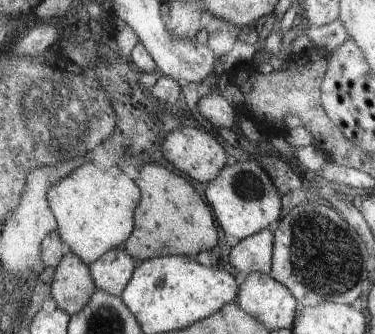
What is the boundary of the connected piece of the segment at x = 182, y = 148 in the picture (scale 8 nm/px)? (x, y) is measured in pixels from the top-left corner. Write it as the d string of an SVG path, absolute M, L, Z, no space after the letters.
M173 127L163 141L163 157L189 179L207 184L225 165L225 151L213 136L193 127Z

